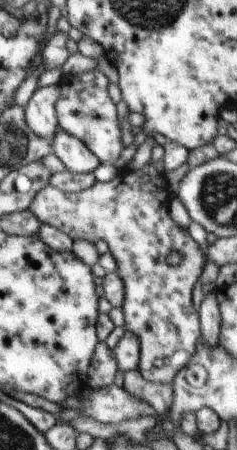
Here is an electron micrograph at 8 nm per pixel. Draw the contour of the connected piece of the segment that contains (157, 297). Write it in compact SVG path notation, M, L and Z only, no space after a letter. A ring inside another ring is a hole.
M150 160L141 170L125 167L110 181L96 183L91 188L71 193L55 186L46 186L33 198L30 209L33 214L45 224L59 228L61 232L73 240L103 240L109 247L109 252L117 260L117 274L125 286L123 314L125 330L137 334L139 338L140 359L137 370L140 375L152 383L167 384L176 378L184 366L192 360L192 355L199 347L199 317L195 303L191 300L191 290L199 280L206 265L205 255L199 244L191 238L187 229L179 228L169 216L171 194L166 186L165 164L163 160ZM169 252L183 252L183 260L179 266L167 264Z

